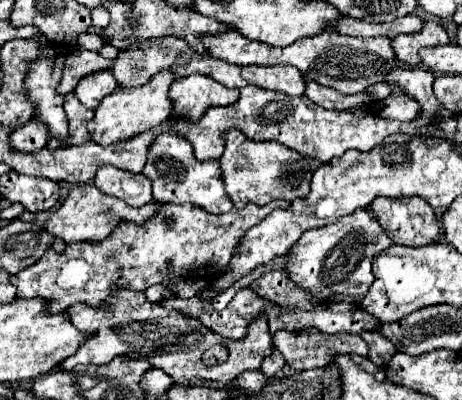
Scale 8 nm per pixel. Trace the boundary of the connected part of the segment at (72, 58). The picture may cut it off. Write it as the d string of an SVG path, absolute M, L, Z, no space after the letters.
M78 47L66 59L64 75L62 75L62 81L58 85L58 93L66 95L66 93L74 91L82 77L86 77L90 73L96 73L96 71L104 71L104 69L112 69L112 59L104 59L98 53L92 53L92 51L86 51L86 49Z

